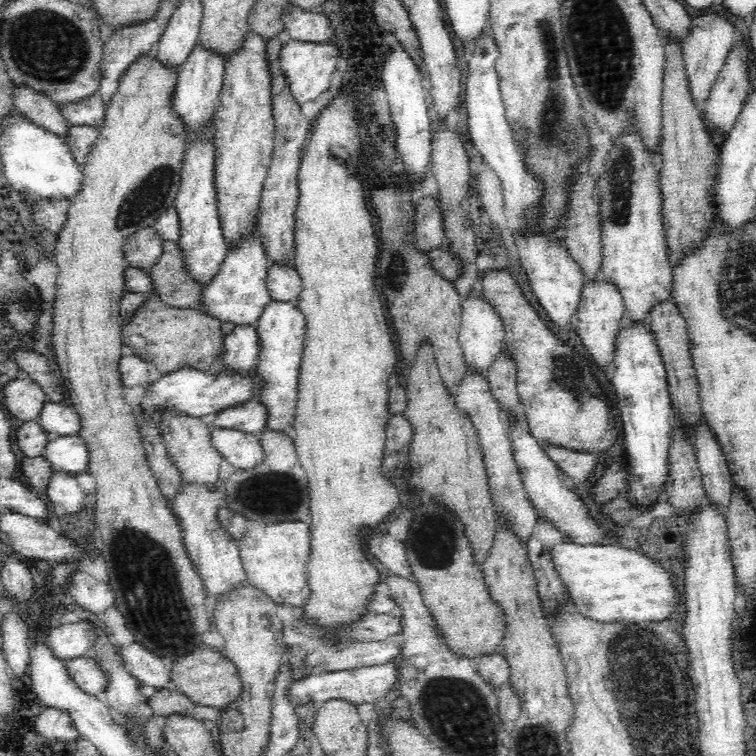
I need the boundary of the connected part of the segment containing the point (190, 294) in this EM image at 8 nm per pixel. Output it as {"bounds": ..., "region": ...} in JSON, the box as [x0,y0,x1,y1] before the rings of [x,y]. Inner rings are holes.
{"bounds":[148,240,204,308],"region":[[[165,240],[164,252],[156,264],[148,271],[154,277],[156,290],[170,306],[176,308],[199,308],[204,304],[202,281],[190,273],[189,261],[182,243],[178,240]]]}

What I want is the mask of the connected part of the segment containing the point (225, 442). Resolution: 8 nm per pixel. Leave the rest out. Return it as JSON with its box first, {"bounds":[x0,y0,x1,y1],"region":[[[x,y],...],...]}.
{"bounds":[212,428,266,470],"region":[[[216,428],[212,432],[214,447],[234,468],[248,470],[264,464],[266,453],[256,436],[229,428]]]}

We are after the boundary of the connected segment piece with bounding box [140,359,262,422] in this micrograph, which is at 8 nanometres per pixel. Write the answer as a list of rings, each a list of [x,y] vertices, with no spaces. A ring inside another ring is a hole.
[[[258,359],[255,360],[255,365],[247,371],[214,366],[212,369],[181,368],[163,374],[157,381],[148,386],[146,393],[140,400],[140,405],[142,405],[144,412],[154,416],[154,420],[157,422],[159,420],[158,412],[162,408],[168,407],[194,416],[220,414],[226,408],[234,408],[238,404],[246,404],[248,400],[258,398],[258,392],[262,387],[262,375],[258,373],[256,366],[258,366]]]

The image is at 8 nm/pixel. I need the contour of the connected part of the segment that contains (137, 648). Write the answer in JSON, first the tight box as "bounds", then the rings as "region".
{"bounds":[120,641,173,690],"region":[[[137,641],[129,646],[120,647],[125,668],[144,686],[152,686],[156,690],[171,688],[173,661],[162,659],[152,654]]]}

